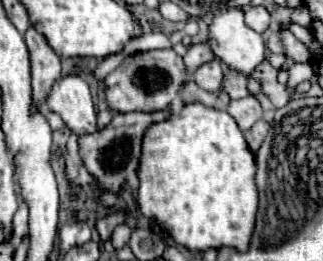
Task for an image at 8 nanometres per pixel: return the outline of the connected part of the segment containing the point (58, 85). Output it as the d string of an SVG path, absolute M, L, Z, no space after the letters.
M69 74L59 78L51 86L45 104L51 112L57 112L69 130L77 136L97 130L97 112L93 98L87 82L81 76Z

